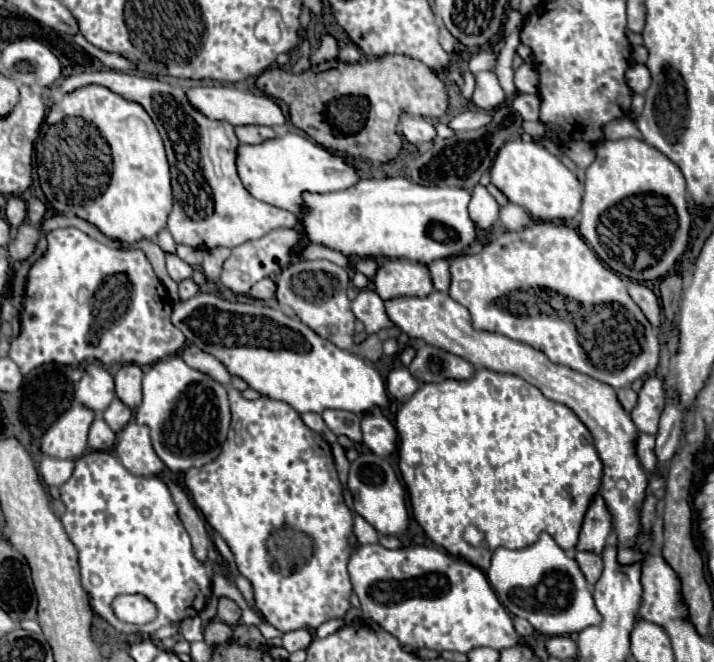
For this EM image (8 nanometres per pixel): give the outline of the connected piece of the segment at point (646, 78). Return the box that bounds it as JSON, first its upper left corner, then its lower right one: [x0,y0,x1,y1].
[626,65,650,95]

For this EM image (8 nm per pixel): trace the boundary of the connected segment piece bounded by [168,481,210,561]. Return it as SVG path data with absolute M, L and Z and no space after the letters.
M168 481L168 489L170 489L170 493L174 497L174 503L178 507L178 515L180 515L180 519L182 519L182 523L184 523L184 527L186 527L190 539L192 539L196 557L200 561L206 561L206 557L208 557L208 541L210 539L208 539L206 525L204 525L204 519L202 519L200 511L192 505L192 501L188 499L186 491L180 485L176 485L174 481Z

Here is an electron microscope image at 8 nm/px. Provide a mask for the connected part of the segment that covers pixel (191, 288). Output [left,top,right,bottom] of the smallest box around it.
[178,279,198,301]

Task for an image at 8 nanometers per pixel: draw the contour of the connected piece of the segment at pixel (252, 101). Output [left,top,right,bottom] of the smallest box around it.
[186,87,288,127]

